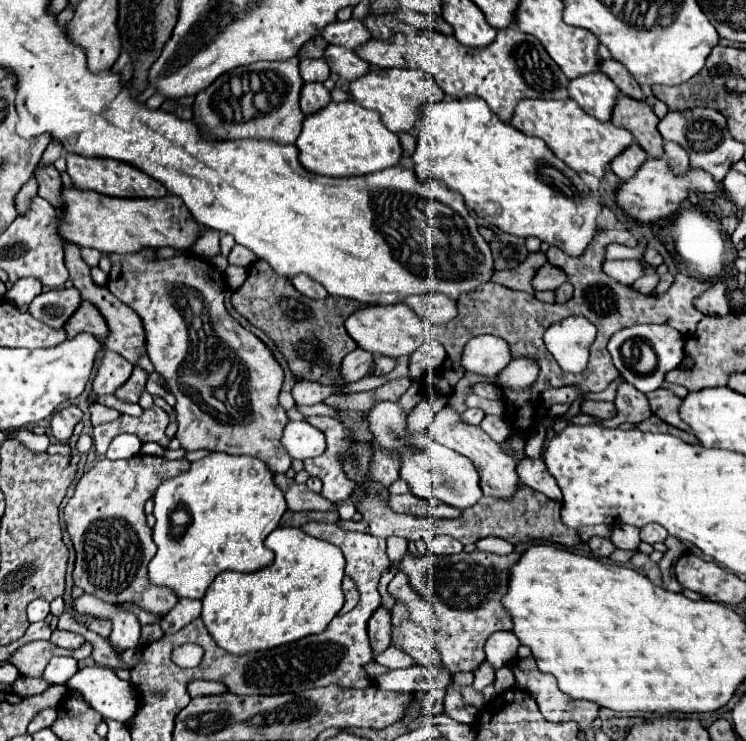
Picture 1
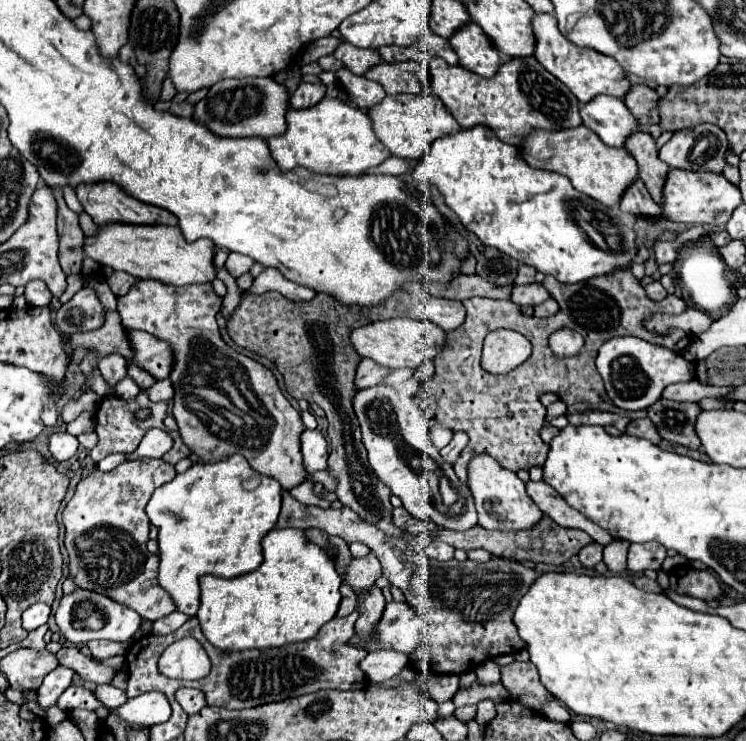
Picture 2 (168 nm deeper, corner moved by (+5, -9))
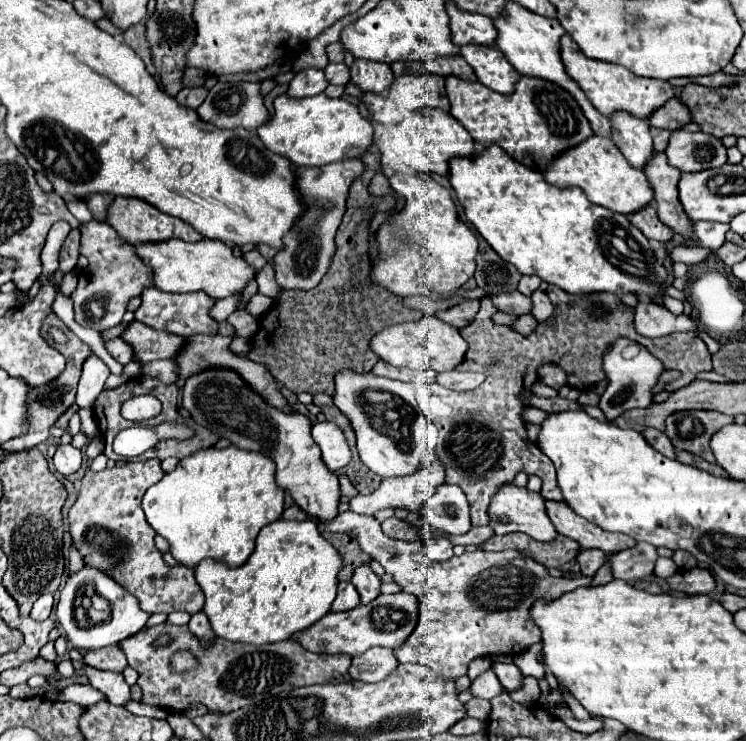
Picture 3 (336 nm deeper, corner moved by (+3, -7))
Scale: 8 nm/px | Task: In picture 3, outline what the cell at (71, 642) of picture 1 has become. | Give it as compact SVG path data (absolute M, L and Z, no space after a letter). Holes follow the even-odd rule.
M86 666L84 674L88 676L90 684L104 694L104 698L114 706L126 706L130 702L130 686L124 682L122 674L116 672L102 672L96 668Z

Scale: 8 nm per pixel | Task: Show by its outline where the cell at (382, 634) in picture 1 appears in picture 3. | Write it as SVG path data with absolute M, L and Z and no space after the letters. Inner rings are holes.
M368 562L360 564L354 570L350 582L356 586L356 590L360 594L360 600L362 600L360 604L368 604L368 602L372 602L380 594L380 578L372 572Z

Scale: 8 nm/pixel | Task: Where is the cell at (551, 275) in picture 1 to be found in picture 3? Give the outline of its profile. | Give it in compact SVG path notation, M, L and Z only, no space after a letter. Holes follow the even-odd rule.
M518 290L516 292L510 292L510 294L498 294L498 296L494 296L492 298L492 304L500 312L516 314L516 316L528 314L530 308L532 308L532 300L528 296L524 296L524 294L520 294Z

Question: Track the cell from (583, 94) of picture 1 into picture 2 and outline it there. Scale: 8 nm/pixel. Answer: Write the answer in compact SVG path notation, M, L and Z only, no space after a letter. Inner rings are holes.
M600 94L580 108L582 124L596 132L608 146L624 146L626 138L638 130L636 118L620 98Z

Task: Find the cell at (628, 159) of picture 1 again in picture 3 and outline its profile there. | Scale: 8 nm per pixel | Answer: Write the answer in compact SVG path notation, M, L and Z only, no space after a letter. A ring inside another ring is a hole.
M648 206L648 208L644 208L644 210L636 212L636 214L630 214L628 220L630 220L632 226L636 226L636 228L638 228L646 238L650 238L650 240L668 242L668 240L672 240L672 236L674 236L674 232L660 222L654 206Z

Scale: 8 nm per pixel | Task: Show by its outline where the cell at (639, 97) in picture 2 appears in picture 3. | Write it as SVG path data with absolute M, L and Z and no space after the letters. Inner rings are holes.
M672 98L670 102L666 102L666 106L662 106L660 110L656 110L648 122L654 128L680 130L682 126L686 126L686 124L692 122L692 114L688 112L688 108L684 108L684 104L680 100Z

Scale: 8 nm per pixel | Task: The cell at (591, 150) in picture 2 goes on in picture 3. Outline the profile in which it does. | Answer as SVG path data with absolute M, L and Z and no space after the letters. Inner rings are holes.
M590 136L580 146L554 158L548 170L544 172L544 180L548 180L548 184L558 188L572 188L572 186L580 188L594 204L624 216L640 212L640 208L646 208L654 200L654 192L646 180L646 174L630 166L610 138L600 138L600 136Z

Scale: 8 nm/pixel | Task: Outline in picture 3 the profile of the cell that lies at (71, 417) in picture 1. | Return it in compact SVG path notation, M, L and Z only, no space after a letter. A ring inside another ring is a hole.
M72 444L58 446L52 462L54 462L56 470L58 470L62 476L70 476L70 474L74 474L74 472L82 466L82 452L76 450Z

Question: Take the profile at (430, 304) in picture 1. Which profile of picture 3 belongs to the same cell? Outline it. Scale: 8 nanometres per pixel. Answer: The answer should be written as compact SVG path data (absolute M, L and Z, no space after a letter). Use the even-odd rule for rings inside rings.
M466 300L466 302L462 302L462 304L458 304L458 306L450 308L450 310L438 312L436 316L460 330L460 328L466 328L476 318L478 310L480 310L480 300Z

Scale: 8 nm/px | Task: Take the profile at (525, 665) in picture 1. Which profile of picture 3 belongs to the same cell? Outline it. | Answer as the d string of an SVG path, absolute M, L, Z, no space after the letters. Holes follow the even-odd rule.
M496 662L496 664L492 664L492 670L494 670L494 674L498 676L500 684L502 684L504 688L508 688L510 692L520 688L520 684L522 684L522 674L520 674L520 670L518 670L514 664L498 664L498 662Z

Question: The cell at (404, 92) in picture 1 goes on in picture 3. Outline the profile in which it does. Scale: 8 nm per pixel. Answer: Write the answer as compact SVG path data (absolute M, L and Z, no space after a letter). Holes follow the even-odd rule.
M430 108L416 112L412 118L406 118L400 124L374 130L374 144L380 150L382 164L394 166L394 162L400 162L416 172L440 174L440 176L448 176L452 158L458 158L458 156L472 158L478 152L472 136L456 118L452 118L448 112L430 110Z

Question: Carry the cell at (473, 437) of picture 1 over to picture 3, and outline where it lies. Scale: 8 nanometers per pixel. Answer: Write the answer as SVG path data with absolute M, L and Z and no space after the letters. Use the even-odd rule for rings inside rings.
M514 484L502 486L500 492L492 498L490 526L494 528L496 534L524 532L524 534L528 534L528 536L532 536L534 540L540 540L540 542L550 542L558 536L554 524L550 522L550 518L546 514L546 500L536 492L530 492L526 488L516 488Z

